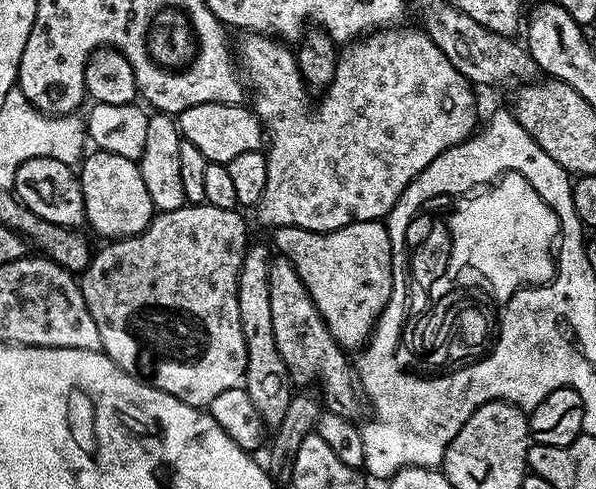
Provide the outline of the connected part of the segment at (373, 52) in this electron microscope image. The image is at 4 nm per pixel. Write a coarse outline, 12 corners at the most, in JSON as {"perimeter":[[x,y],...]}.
{"perimeter":[[422,27],[338,53],[311,110],[297,56],[237,64],[267,154],[259,220],[382,221],[476,131]]}

